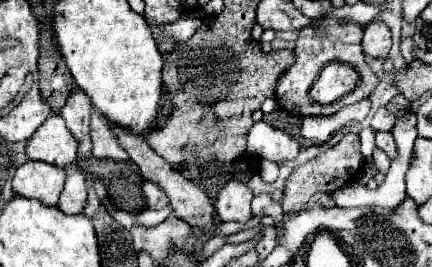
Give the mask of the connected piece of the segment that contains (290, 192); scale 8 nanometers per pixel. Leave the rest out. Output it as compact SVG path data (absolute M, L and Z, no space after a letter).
M350 132L332 148L320 152L316 158L308 160L306 164L294 168L294 172L286 178L286 186L284 186L284 198L282 198L284 214L294 214L300 208L304 208L304 202L316 192L334 192L340 186L348 184L354 178L354 172L358 170L358 156L360 156L360 140L358 134Z

